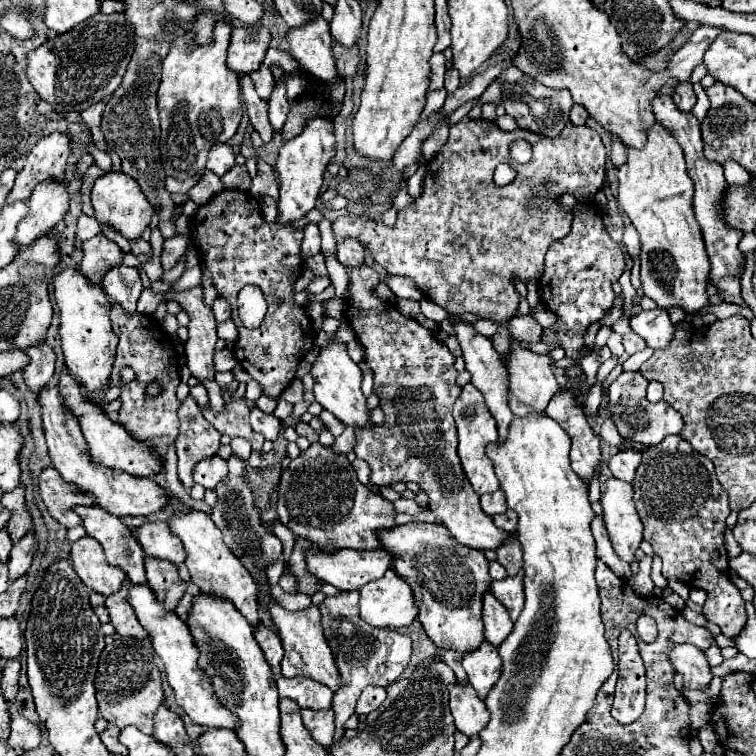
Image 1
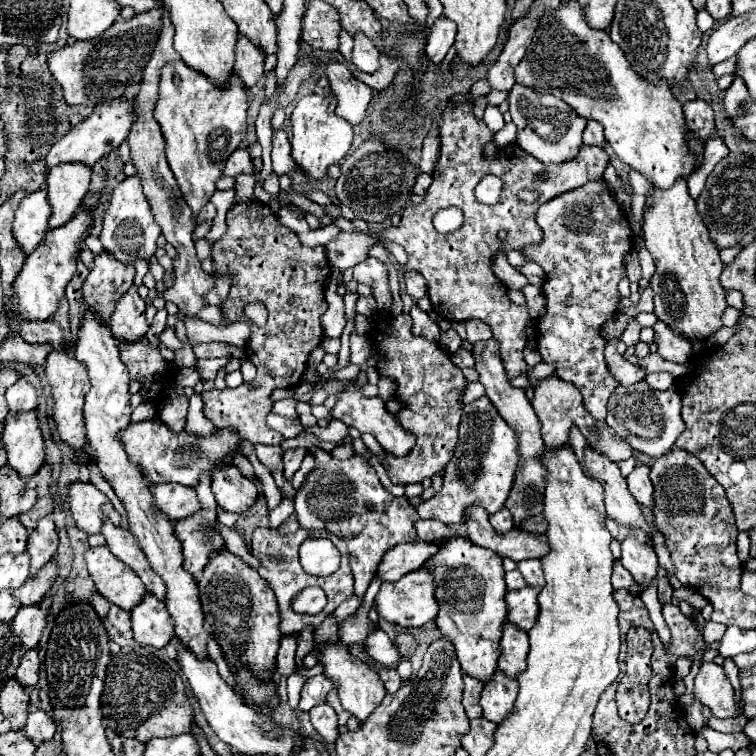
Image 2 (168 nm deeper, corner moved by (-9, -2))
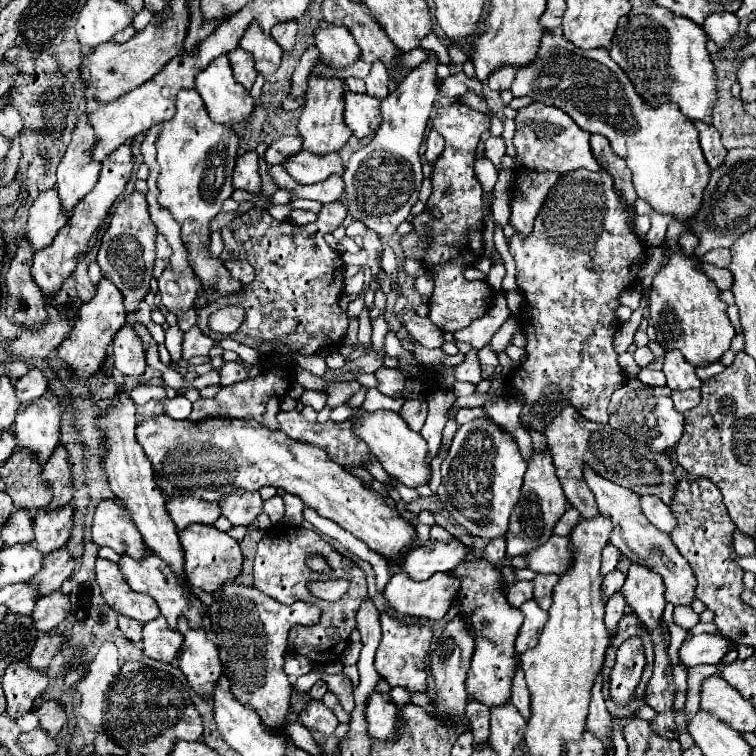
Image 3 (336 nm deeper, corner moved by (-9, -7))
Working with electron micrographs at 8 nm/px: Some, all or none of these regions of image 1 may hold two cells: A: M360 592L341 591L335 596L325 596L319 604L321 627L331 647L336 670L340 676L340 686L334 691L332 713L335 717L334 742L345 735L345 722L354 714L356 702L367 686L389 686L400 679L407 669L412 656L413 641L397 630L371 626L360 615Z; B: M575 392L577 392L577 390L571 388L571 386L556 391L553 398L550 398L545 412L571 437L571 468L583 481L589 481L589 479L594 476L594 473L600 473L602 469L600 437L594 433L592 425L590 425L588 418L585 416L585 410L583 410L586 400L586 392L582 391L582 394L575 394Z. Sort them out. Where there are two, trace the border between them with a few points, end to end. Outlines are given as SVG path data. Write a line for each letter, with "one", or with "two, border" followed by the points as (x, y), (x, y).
A: one
B: one

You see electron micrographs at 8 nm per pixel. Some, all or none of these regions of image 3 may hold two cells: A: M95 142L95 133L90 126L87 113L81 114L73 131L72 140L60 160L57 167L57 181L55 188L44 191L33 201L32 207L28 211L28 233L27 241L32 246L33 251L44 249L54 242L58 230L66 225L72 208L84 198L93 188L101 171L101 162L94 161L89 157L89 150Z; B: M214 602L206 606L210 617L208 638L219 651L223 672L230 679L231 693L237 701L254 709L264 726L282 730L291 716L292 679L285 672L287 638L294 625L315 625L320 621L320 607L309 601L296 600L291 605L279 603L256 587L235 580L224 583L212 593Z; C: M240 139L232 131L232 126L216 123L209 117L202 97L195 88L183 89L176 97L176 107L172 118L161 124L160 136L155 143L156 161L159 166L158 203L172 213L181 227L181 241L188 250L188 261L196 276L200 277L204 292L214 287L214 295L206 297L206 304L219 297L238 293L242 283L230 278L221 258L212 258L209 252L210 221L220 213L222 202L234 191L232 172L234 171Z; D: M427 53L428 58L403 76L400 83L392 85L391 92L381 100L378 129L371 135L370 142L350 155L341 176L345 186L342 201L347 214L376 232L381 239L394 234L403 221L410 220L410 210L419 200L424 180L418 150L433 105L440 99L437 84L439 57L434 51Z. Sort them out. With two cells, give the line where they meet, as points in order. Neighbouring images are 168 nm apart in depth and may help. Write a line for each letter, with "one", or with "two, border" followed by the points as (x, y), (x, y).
A: two, border (55, 188), (59, 205), (67, 215)
B: one
C: one
D: one

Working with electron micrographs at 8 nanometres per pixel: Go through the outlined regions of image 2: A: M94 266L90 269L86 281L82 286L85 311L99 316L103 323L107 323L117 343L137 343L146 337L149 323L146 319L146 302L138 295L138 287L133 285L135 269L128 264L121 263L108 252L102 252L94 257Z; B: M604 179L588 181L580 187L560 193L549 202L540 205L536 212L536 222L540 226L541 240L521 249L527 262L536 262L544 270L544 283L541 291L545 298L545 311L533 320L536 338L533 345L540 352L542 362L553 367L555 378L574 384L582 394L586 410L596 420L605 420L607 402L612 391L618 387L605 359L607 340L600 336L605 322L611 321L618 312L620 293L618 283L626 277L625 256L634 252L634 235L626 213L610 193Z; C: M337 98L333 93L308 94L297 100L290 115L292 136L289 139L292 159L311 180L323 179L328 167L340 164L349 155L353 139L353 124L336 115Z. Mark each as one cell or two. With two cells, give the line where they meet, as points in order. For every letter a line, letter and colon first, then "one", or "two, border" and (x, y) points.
A: two, border (132, 284), (129, 290), (114, 305), (115, 309), (107, 323)
B: one
C: one

